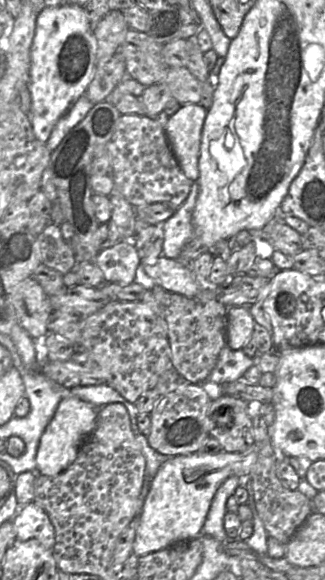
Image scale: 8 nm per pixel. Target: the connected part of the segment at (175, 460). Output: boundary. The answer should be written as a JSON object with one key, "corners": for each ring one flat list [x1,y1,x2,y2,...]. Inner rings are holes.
{"corners":[[254,443,242,453,226,453,222,450,218,454,197,452,170,457,151,481,140,514,133,554,141,557,198,538,202,534,212,499,218,488,231,476,248,476,257,458,258,448]]}

